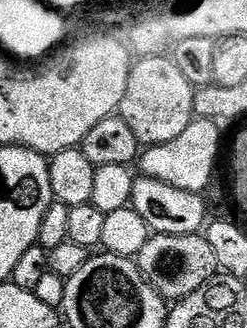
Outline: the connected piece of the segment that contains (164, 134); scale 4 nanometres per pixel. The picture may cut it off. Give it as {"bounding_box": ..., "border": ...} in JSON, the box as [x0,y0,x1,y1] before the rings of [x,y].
{"bounding_box":[120,57,195,145],"border":[[[141,57],[137,59],[137,62],[141,64],[141,67],[133,63],[129,68],[127,89],[123,93],[121,102],[125,111],[120,117],[123,121],[129,119],[127,125],[131,128],[131,133],[137,131],[135,137],[138,144],[152,145],[175,141],[175,137],[179,137],[177,131],[183,133],[181,127],[187,129],[187,125],[195,118],[193,114],[195,86],[183,77],[172,58]]]}

